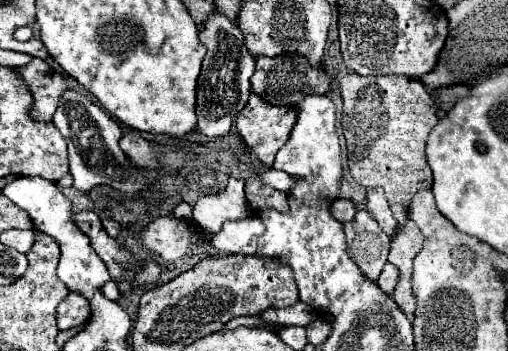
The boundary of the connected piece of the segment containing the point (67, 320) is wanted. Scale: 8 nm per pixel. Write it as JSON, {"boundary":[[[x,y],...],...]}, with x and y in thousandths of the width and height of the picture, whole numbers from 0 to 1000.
{"boundary":[[[138,832],[114,872],[110,906],[114,906],[114,934],[134,940],[146,929],[161,929],[177,900],[177,866],[161,843]]]}

